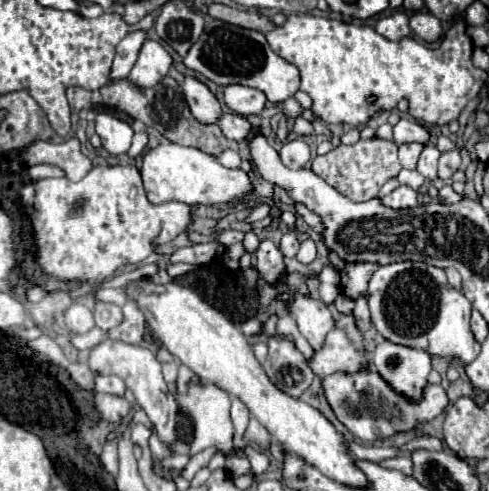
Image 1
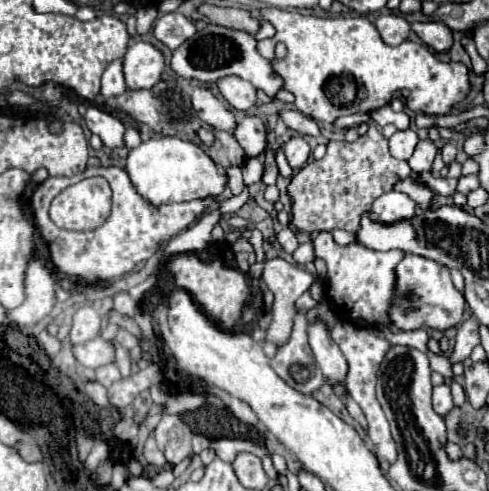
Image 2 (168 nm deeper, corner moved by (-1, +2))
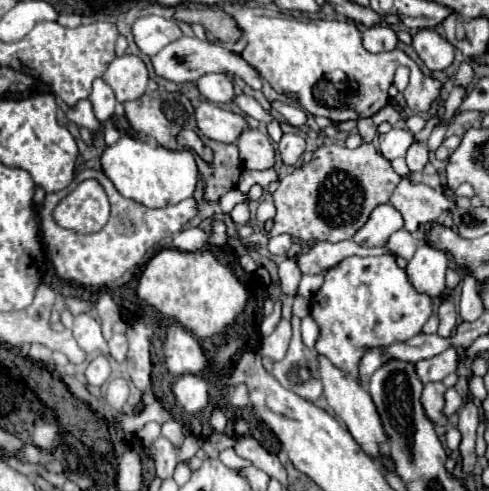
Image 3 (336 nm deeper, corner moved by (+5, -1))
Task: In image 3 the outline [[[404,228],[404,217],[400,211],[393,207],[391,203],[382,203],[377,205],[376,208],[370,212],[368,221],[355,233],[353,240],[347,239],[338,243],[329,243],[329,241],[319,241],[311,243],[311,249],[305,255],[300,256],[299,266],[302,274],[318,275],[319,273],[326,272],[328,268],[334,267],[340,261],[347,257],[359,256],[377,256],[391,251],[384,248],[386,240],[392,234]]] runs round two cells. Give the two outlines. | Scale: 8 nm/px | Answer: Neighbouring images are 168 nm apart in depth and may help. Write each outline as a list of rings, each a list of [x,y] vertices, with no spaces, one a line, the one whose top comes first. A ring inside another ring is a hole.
[[[382,203],[370,212],[368,221],[355,233],[354,243],[365,247],[383,247],[392,234],[404,228],[404,217],[391,203]]]
[[[347,239],[338,243],[319,241],[311,243],[311,249],[305,255],[300,256],[299,266],[302,274],[318,275],[326,272],[347,257],[377,256],[391,251],[383,247],[365,247]]]

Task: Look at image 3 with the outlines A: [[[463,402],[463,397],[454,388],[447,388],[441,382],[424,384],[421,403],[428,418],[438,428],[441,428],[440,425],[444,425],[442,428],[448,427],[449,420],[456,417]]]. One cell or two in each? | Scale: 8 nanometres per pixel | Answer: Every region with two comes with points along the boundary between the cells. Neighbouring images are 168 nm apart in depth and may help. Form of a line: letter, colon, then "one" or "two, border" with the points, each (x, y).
A: two, border (447, 388), (443, 392), (443, 407), (441, 411), (449, 419)

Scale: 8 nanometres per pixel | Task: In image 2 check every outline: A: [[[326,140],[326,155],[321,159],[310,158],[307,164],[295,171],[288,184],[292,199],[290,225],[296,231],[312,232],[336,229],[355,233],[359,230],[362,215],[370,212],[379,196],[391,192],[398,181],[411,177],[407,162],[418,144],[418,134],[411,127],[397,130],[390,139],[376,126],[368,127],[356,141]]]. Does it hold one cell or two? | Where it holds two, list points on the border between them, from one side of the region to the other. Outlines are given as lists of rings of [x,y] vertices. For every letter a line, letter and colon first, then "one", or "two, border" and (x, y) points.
A: two, border (388, 139), (389, 152), (397, 159), (404, 159), (406, 161)

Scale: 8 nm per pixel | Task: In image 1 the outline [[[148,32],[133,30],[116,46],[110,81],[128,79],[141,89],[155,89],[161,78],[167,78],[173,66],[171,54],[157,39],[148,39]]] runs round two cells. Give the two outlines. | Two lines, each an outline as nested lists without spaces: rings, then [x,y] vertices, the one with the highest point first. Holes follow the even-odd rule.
[[[133,30],[125,35],[116,46],[116,55],[110,71],[110,81],[128,79],[143,43],[148,39],[148,32]]]
[[[147,39],[129,73],[128,80],[141,89],[155,89],[151,86],[155,86],[163,76],[165,80],[171,66],[173,58],[159,40]]]

